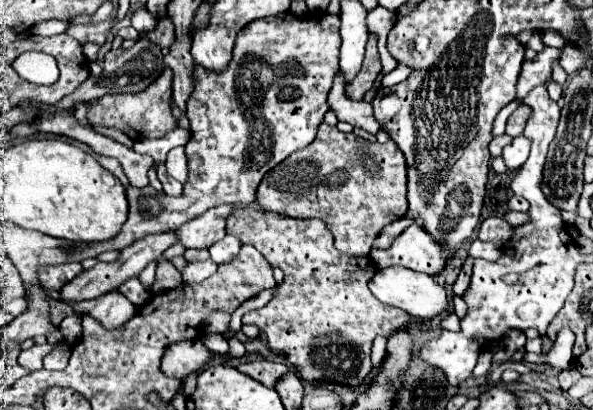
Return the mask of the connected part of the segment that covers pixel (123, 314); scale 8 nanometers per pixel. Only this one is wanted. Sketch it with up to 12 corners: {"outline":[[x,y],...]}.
{"outline":[[116,290],[70,303],[106,330],[122,328],[138,310]]}

